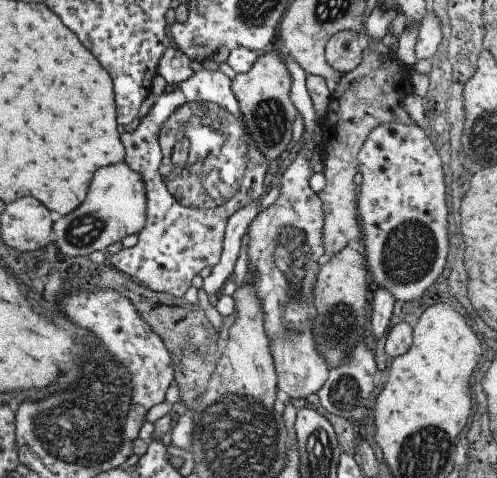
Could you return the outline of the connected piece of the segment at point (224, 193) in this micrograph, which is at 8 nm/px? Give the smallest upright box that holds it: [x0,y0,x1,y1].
[109,69,272,298]

